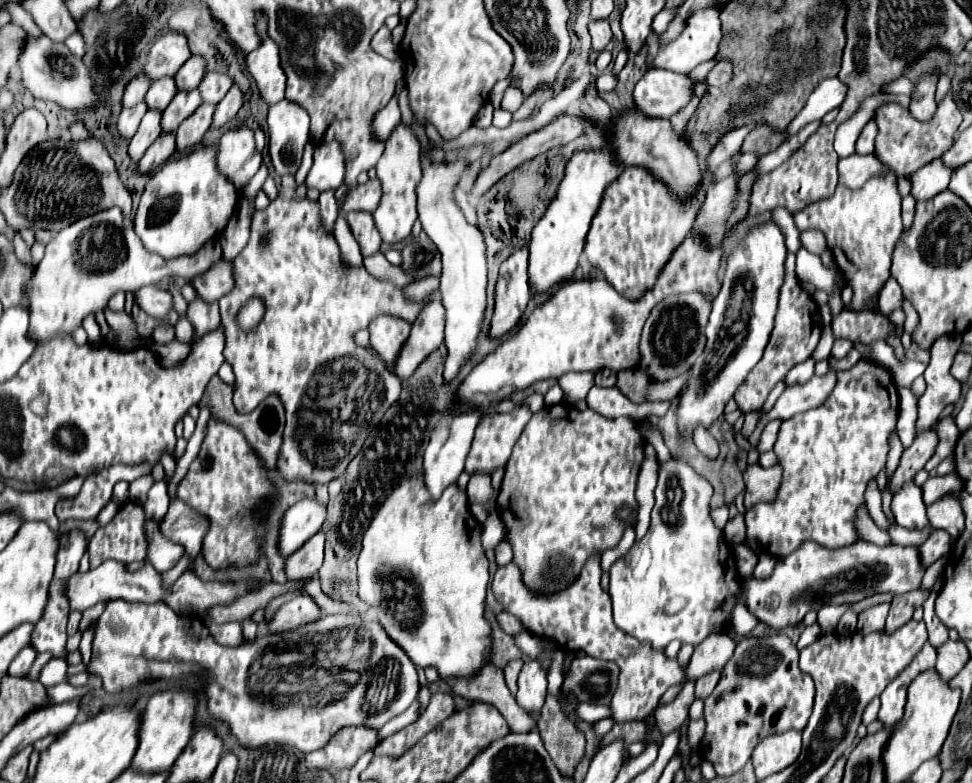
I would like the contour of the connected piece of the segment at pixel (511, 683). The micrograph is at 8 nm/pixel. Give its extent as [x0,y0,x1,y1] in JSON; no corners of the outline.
[504,659,524,695]

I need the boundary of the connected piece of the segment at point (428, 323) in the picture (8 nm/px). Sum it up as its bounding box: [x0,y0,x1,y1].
[366,299,444,379]

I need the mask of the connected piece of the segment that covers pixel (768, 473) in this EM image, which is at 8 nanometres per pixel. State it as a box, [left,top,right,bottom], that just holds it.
[744,463,782,511]

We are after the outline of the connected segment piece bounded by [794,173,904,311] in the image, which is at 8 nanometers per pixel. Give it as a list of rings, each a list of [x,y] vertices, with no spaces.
[[[886,173],[882,179],[870,179],[858,191],[836,187],[836,193],[830,199],[810,203],[794,215],[794,223],[800,231],[820,229],[824,233],[838,271],[842,271],[842,277],[854,291],[850,309],[874,309],[878,303],[880,289],[890,277],[892,249],[904,230],[900,201],[902,197],[896,189],[896,175]]]

